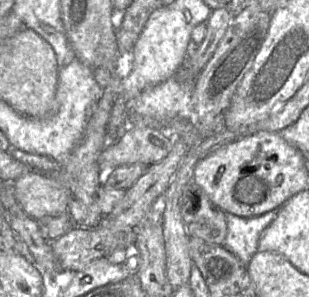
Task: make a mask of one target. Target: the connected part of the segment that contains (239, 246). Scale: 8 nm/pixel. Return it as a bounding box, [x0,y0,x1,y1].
[223,209,278,266]

